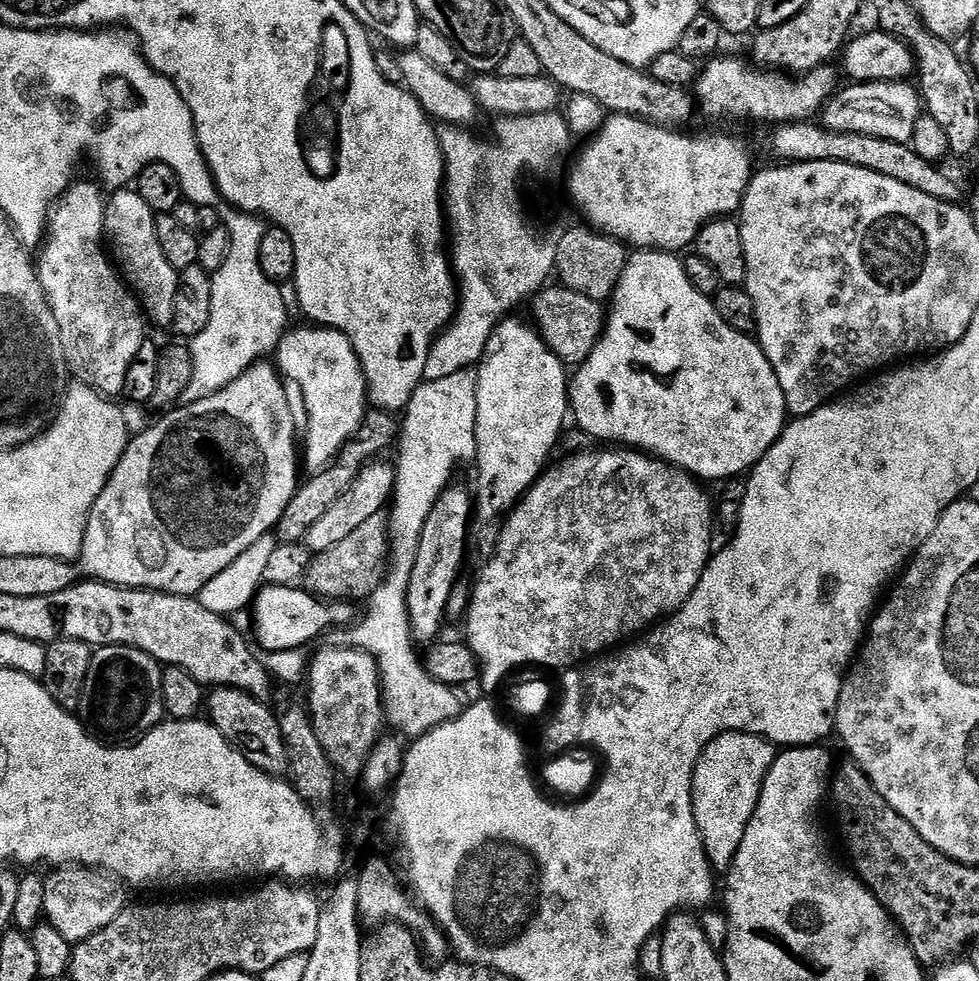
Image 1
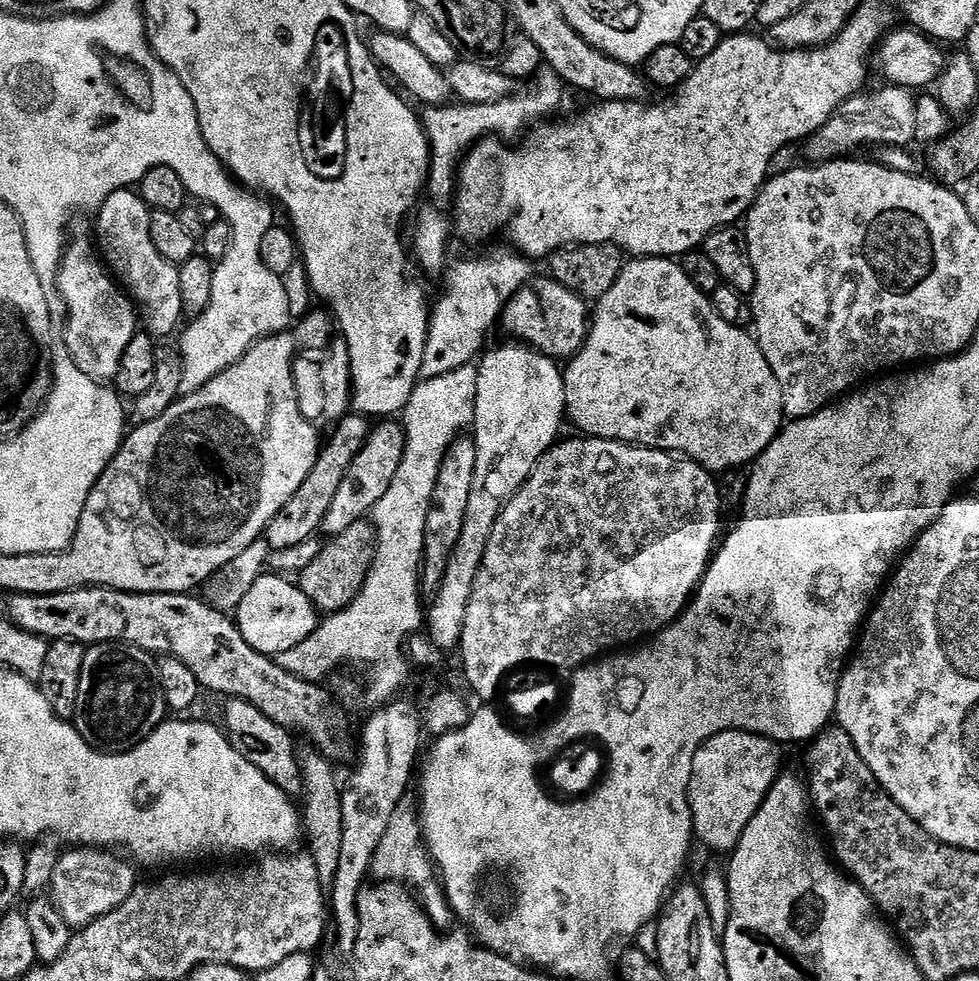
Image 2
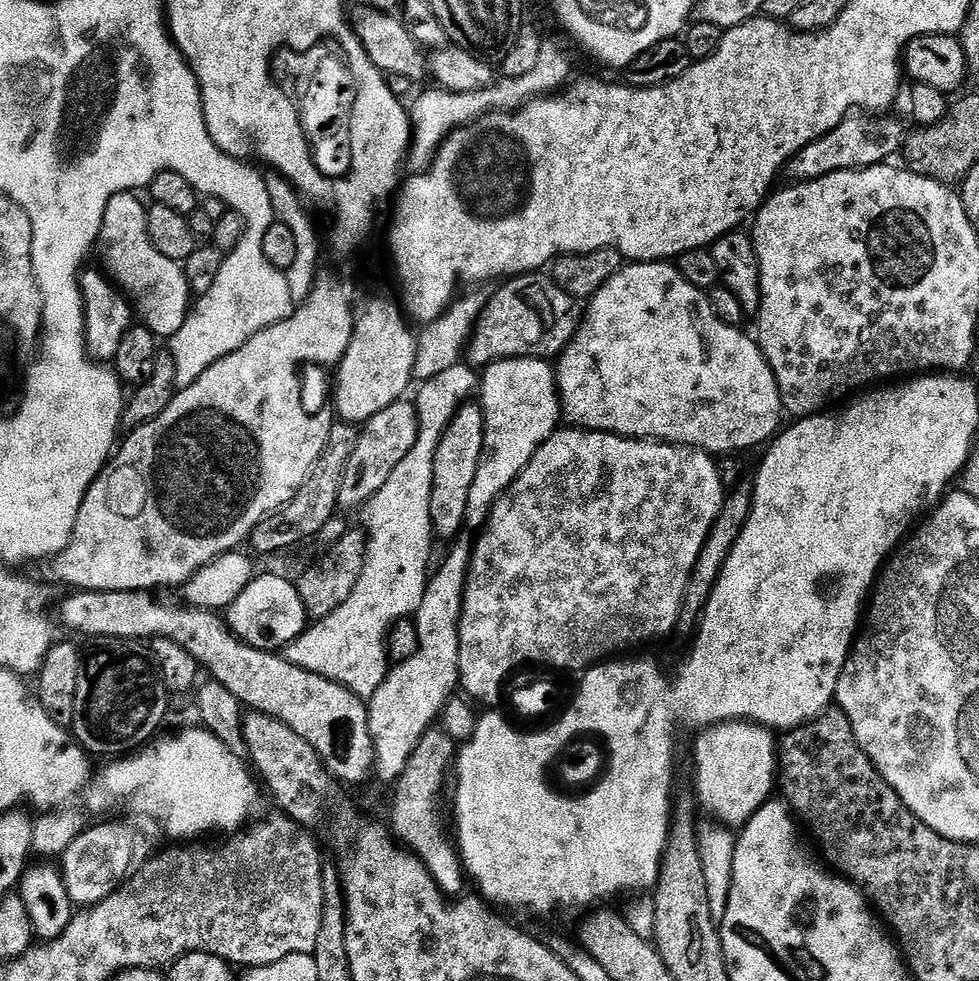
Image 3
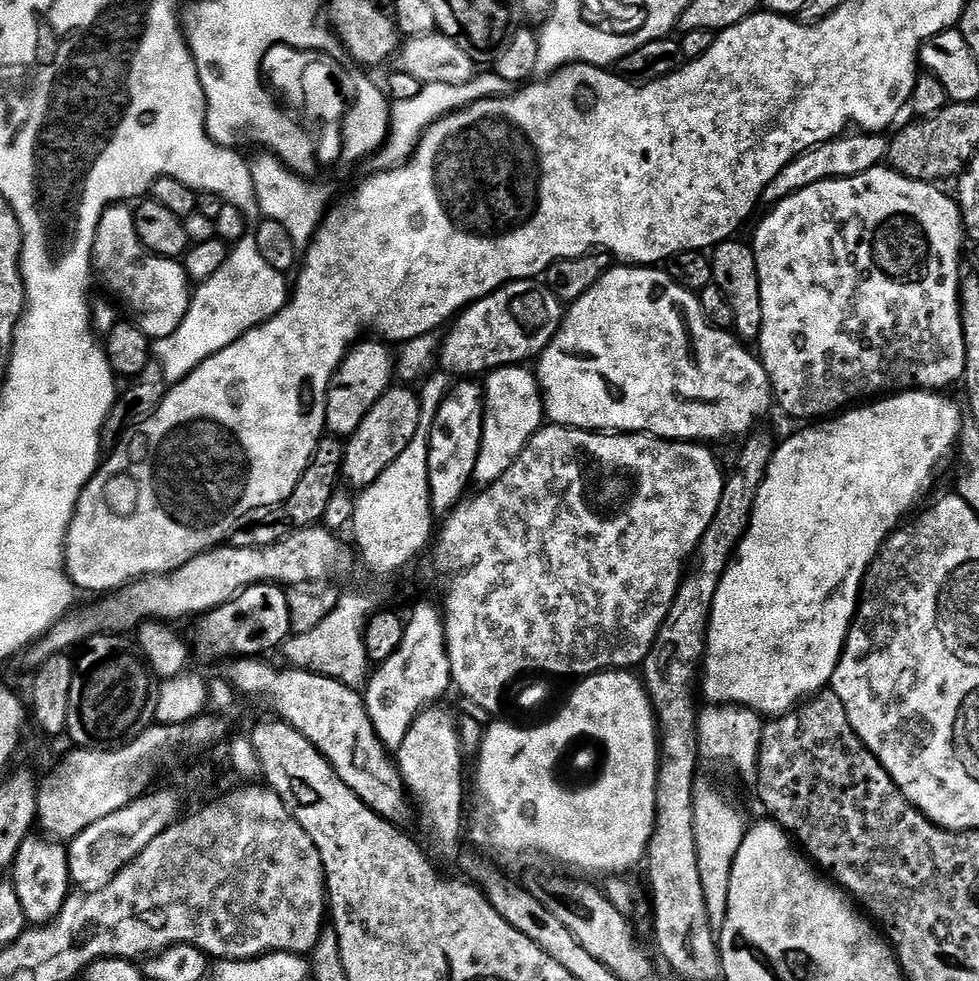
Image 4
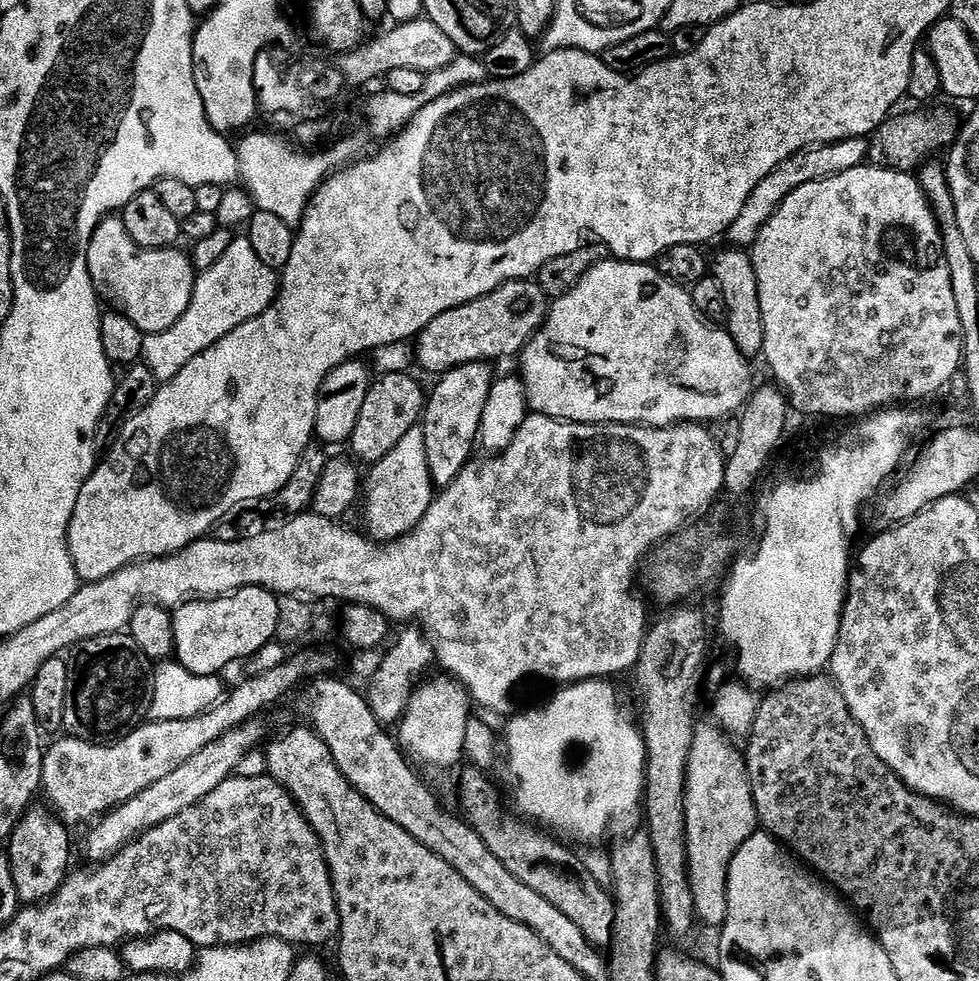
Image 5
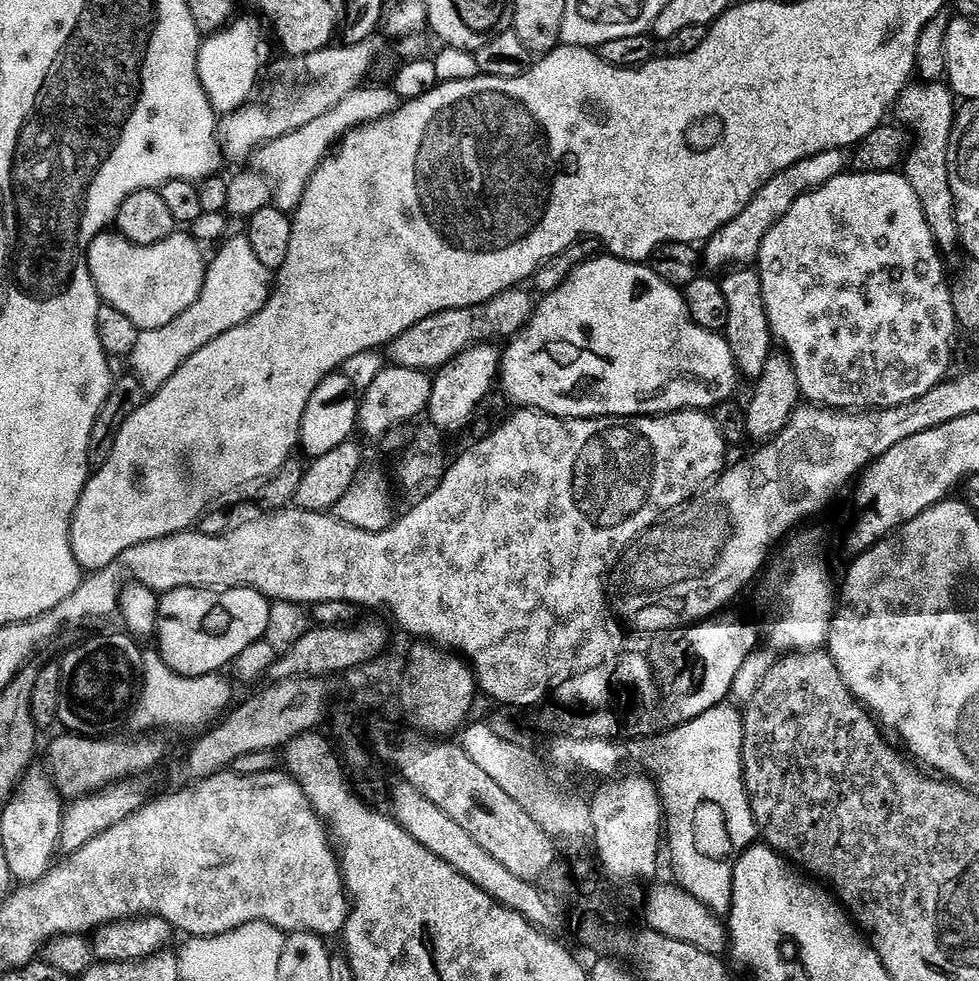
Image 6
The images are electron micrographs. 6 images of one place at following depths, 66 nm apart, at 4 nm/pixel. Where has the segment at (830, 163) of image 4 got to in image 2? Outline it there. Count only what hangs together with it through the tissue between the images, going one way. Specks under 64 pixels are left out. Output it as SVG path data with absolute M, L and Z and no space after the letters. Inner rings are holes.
M884 86L880 92L880 100L869 94L851 96L815 134L808 137L809 161L827 162L851 157L863 144L871 146L891 146L903 148L916 140L914 134L914 106L916 101L913 93L907 88Z

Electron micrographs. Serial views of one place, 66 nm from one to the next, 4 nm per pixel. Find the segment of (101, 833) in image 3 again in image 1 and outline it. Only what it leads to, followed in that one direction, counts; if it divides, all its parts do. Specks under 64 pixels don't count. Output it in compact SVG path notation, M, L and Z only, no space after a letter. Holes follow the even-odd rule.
M60 866L49 872L52 873L44 876L46 898L43 919L50 926L54 926L58 934L62 934L66 943L73 946L98 934L98 930L110 926L110 922L114 922L114 918L118 918L118 914L122 914L122 910L129 903L129 889L115 876L101 869Z

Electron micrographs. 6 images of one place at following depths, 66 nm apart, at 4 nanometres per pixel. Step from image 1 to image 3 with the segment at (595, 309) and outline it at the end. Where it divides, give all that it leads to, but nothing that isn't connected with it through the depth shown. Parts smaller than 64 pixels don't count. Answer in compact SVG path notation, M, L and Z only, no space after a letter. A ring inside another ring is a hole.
M525 274L511 277L496 293L487 297L484 313L476 323L472 338L466 349L467 363L483 370L489 364L499 360L513 360L519 356L534 356L537 358L556 358L568 347L576 337L576 329L580 327L581 313L576 313L578 302L570 294L566 294L552 281L548 274Z

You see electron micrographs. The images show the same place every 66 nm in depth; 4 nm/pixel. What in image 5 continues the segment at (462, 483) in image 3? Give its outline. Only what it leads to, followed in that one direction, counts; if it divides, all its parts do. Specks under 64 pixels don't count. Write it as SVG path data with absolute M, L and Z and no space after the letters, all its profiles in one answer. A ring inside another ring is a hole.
M488 362L467 364L449 372L443 373L436 384L436 389L431 389L426 400L426 407L422 417L424 441L426 442L426 456L428 469L432 475L432 483L437 489L445 490L462 474L463 470L473 459L472 451L477 451L482 426L482 414L486 410L486 402L490 398L490 390L494 383L492 376L493 365Z

